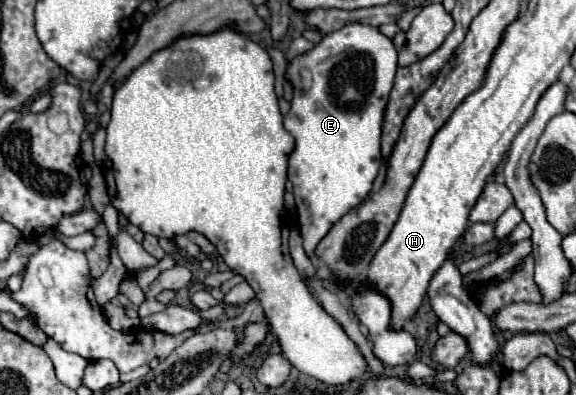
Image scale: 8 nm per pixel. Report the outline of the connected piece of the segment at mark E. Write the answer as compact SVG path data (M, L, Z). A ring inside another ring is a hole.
M349 23L343 29L325 35L313 49L297 55L287 65L285 79L293 83L293 75L303 65L307 67L300 72L303 89L295 87L295 99L291 101L289 113L284 116L283 125L295 137L295 149L289 155L289 179L293 183L303 249L311 257L329 227L333 227L333 223L337 223L349 209L357 207L373 187L373 179L381 165L381 127L397 71L397 49L389 37L377 31L377 27Z

